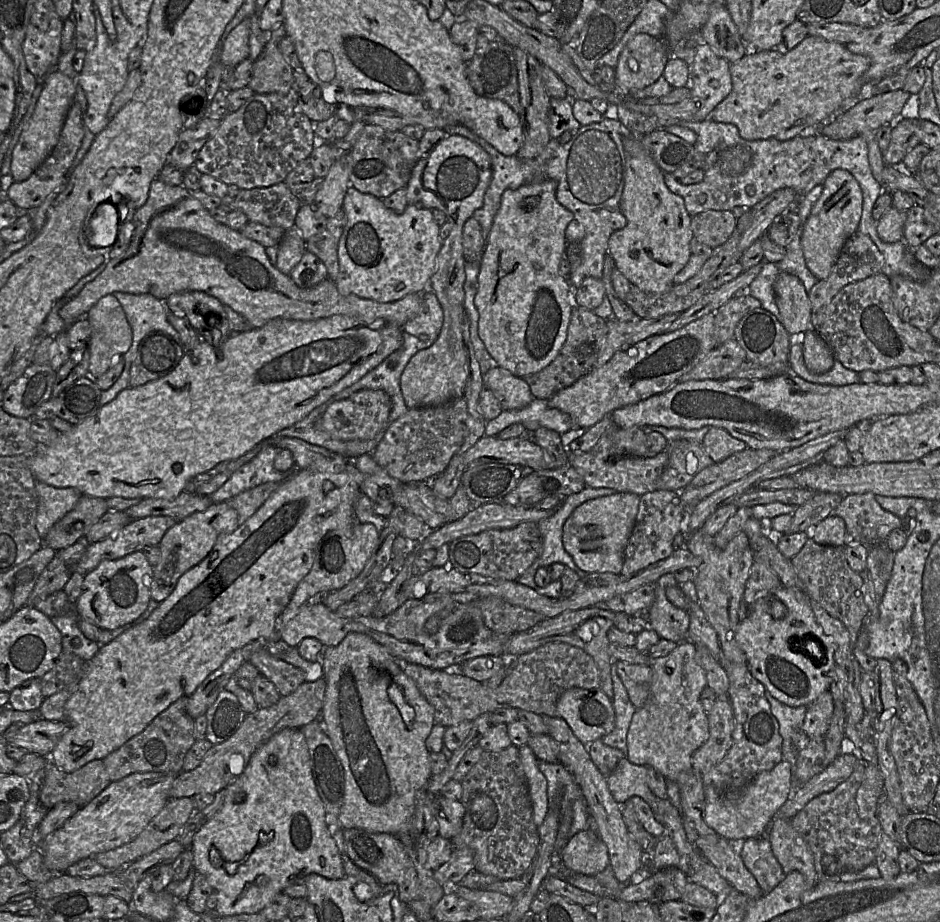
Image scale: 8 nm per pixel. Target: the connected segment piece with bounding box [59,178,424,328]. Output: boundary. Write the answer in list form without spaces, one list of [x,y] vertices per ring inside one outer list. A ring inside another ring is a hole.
[[[158,178],[151,182],[147,201],[135,212],[132,223],[134,231],[130,234],[130,241],[124,252],[110,259],[106,268],[94,280],[85,284],[75,297],[60,308],[59,315],[66,328],[77,320],[86,318],[89,310],[102,297],[116,292],[150,294],[165,301],[174,293],[201,291],[242,315],[252,328],[262,327],[273,319],[312,321],[333,315],[346,315],[367,324],[383,319],[389,324],[403,327],[421,313],[424,307],[422,293],[407,294],[399,300],[387,303],[364,299],[355,294],[343,296],[338,292],[335,281],[329,278],[313,287],[300,288],[290,275],[281,273],[271,264],[261,244],[215,221],[201,202],[192,197],[183,186],[169,186]]]

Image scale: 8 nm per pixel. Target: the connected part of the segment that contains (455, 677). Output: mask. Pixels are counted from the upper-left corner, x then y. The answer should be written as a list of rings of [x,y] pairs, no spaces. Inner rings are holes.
[[[549,643],[518,657],[507,659],[514,659],[514,662],[500,685],[493,689],[463,675],[458,670],[437,670],[413,663],[402,663],[402,668],[434,707],[434,723],[445,728],[463,721],[472,722],[483,713],[509,707],[540,716],[557,717],[557,701],[566,690],[600,689],[599,669],[594,660],[582,649],[565,643]]]

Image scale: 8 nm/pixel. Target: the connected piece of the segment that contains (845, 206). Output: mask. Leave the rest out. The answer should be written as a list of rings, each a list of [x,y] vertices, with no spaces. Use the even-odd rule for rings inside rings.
[[[843,169],[831,172],[805,223],[801,239],[806,265],[818,280],[824,280],[830,275],[844,243],[858,229],[862,206],[862,191],[853,175]]]

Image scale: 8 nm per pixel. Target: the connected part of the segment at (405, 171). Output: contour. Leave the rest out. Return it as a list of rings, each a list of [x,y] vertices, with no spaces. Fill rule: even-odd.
[[[366,124],[361,135],[347,152],[347,171],[350,185],[362,193],[384,199],[393,192],[406,188],[413,168],[419,160],[419,141],[400,131],[387,131]]]

